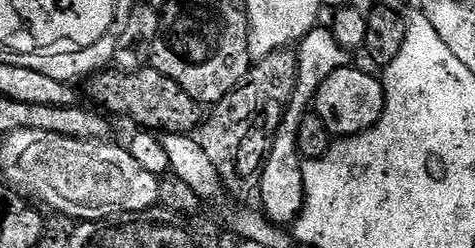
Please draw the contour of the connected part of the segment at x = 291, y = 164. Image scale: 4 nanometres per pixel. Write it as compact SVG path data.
M314 27L311 32L301 38L296 46L297 90L289 101L289 108L285 110L285 117L275 135L269 158L265 161L265 170L261 176L260 208L265 216L270 217L275 224L286 227L292 226L296 222L301 209L305 206L305 170L303 157L297 154L297 132L301 129L301 120L304 119L308 109L310 112L319 87L323 87L323 82L330 75L335 75L335 71L346 68L350 64L350 50L344 49L335 39L332 28L321 28Z

